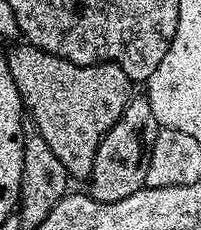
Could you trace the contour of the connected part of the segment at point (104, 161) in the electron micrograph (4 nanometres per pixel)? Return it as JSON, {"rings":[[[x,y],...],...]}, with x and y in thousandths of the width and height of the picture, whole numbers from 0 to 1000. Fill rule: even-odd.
{"rings":[[[642,426],[627,474],[607,474],[607,509],[587,509],[478,652],[448,765],[448,843],[498,883],[607,874],[607,857],[647,857],[647,839],[687,839],[687,822],[721,813],[746,665],[806,548],[766,509],[766,474],[746,474],[736,426],[677,426]]]}

